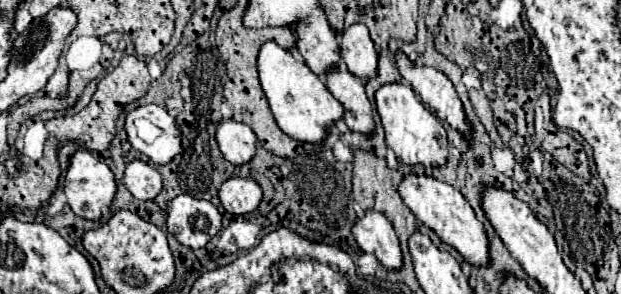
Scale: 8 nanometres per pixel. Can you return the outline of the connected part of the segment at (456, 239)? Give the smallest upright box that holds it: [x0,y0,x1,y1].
[399,175,491,267]

